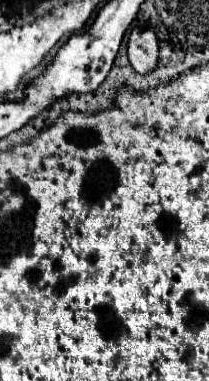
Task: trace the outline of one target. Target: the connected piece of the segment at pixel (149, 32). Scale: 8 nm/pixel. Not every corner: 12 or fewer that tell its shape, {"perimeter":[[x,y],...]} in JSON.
{"perimeter":[[134,27],[128,59],[140,75],[158,67],[154,29]]}

